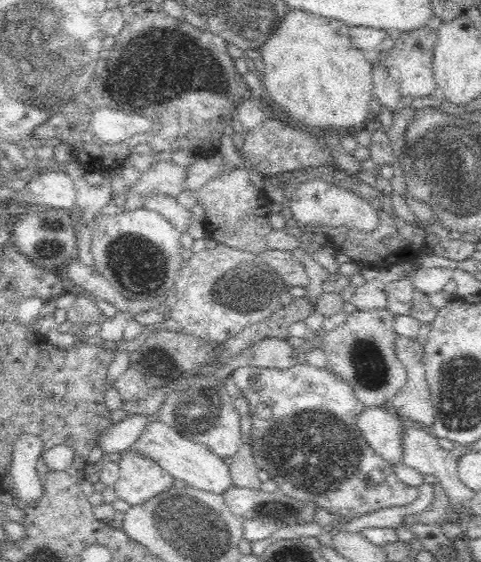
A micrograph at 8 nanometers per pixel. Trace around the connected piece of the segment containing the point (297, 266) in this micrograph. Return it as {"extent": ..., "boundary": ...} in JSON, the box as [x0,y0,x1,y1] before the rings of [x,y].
{"extent":[257,248,309,287],"boundary":[[[269,248],[257,253],[257,256],[277,272],[286,286],[297,287],[297,285],[307,286],[309,284],[309,278],[301,260],[292,252]]]}

